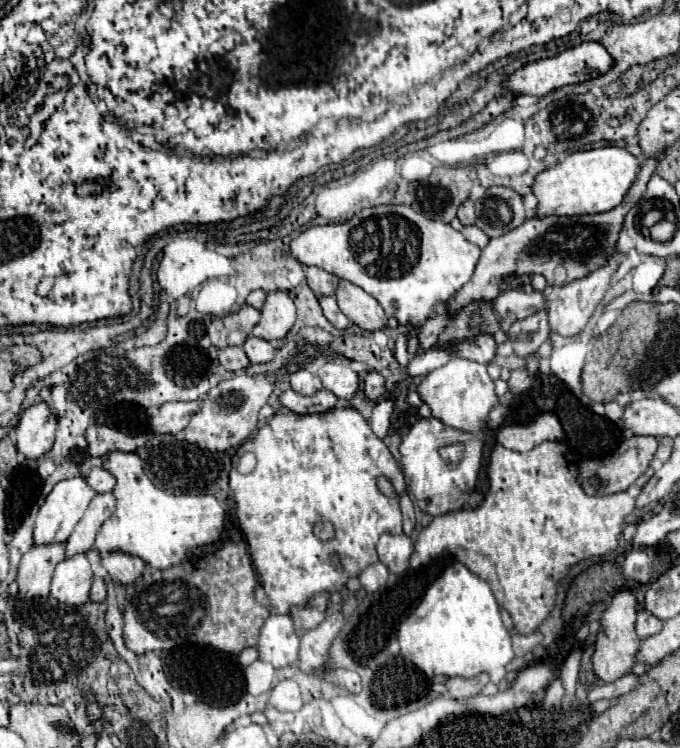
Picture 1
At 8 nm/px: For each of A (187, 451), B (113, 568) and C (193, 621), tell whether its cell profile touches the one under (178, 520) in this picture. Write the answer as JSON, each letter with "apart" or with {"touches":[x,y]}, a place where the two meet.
{"A":{"touches":[171,492]},"B":{"touches":[126,552]},"C":{"touches":[173,565]}}

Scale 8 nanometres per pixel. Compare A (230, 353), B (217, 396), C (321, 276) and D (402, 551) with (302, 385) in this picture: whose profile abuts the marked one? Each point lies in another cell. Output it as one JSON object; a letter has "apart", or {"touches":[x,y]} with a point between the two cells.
{"A":"apart","B":{"touches":[297,368]},"C":"apart","D":"apart"}

